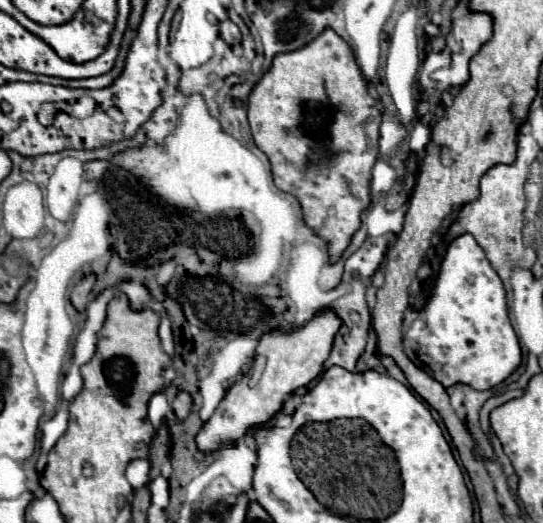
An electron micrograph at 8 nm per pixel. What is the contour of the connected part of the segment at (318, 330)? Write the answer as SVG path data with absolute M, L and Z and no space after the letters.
M321 308L307 324L299 330L271 330L261 336L257 354L267 356L267 366L259 382L251 384L251 368L243 374L241 382L229 388L221 400L215 414L205 422L203 430L197 434L197 446L203 454L219 450L227 440L237 442L249 428L265 424L273 414L279 412L283 400L297 388L311 384L323 370L323 362L329 358L335 334L341 328L341 318L331 308Z

